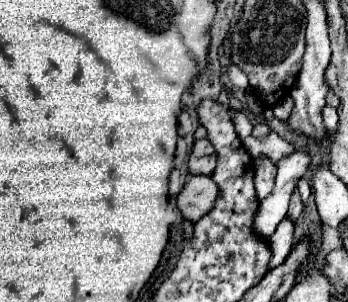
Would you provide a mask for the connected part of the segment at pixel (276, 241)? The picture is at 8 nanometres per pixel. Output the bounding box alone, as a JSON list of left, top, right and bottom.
[268,220,294,268]

